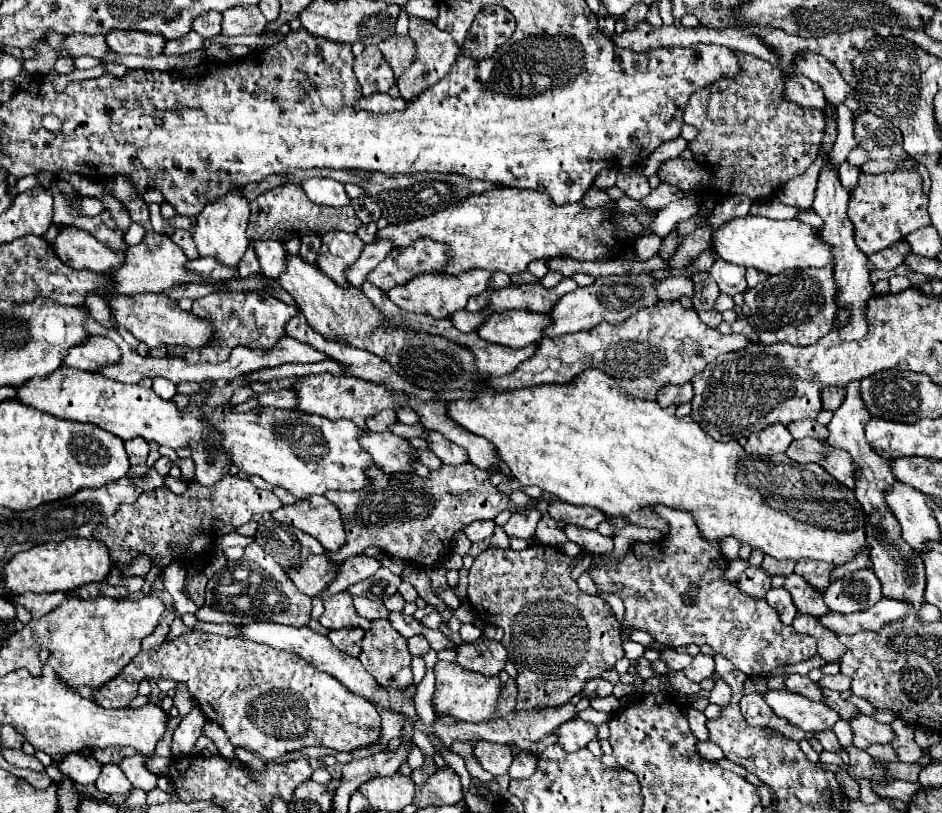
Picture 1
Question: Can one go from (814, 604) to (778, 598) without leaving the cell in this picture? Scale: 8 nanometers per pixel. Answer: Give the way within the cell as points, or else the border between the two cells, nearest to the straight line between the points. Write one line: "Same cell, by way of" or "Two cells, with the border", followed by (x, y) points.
Two cells, with the border (784, 586), (784, 589), (786, 589), (786, 591), (789, 591), (789, 594), (792, 596), (794, 605), (797, 607), (799, 614)

